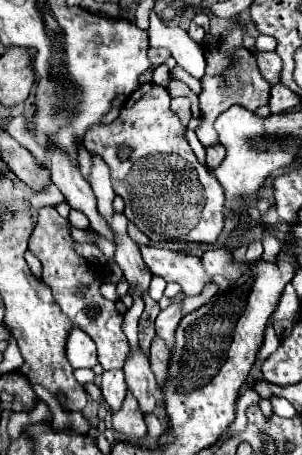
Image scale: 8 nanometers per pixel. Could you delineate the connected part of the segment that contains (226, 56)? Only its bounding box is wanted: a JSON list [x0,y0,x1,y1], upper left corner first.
[196,22,270,146]

